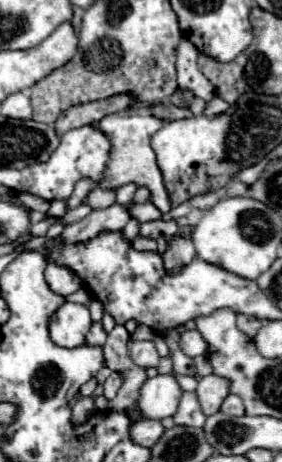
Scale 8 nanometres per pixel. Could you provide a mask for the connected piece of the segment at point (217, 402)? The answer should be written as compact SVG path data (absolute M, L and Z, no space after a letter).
M220 375L200 377L196 393L198 393L200 405L202 405L202 413L214 415L220 409L226 395L230 393L230 381L226 377L220 377Z

